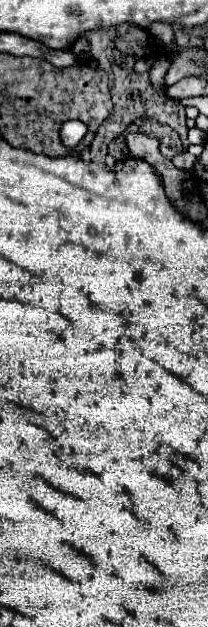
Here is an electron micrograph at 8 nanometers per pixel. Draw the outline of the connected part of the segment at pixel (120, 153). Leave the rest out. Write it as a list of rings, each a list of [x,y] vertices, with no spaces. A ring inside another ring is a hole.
[[[121,134],[119,138],[115,138],[111,144],[109,144],[109,154],[115,158],[115,160],[123,160],[127,158],[127,146],[125,146],[125,134]]]

